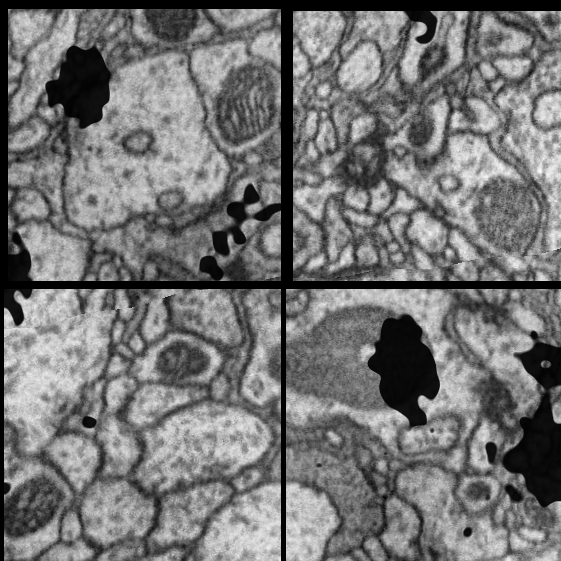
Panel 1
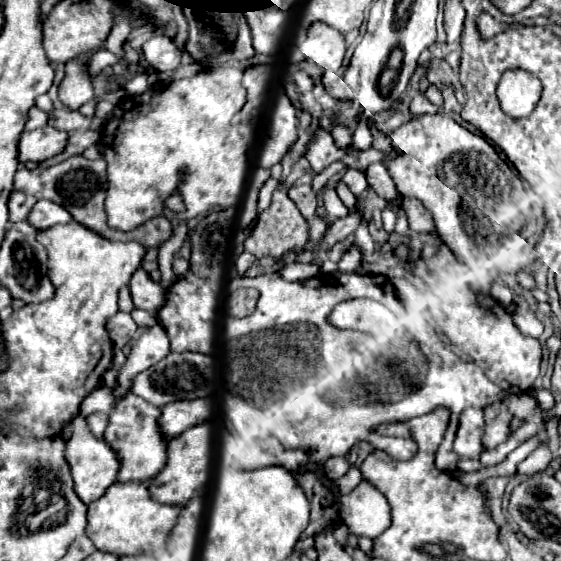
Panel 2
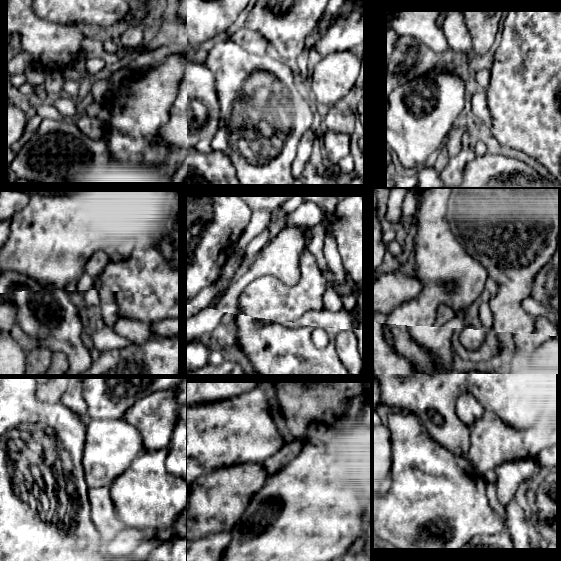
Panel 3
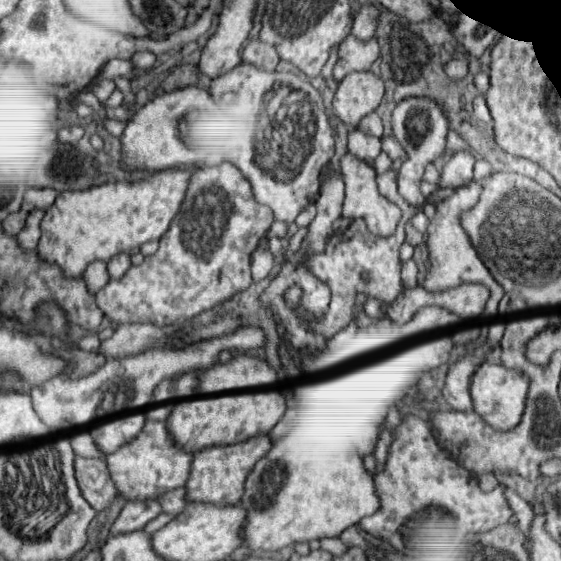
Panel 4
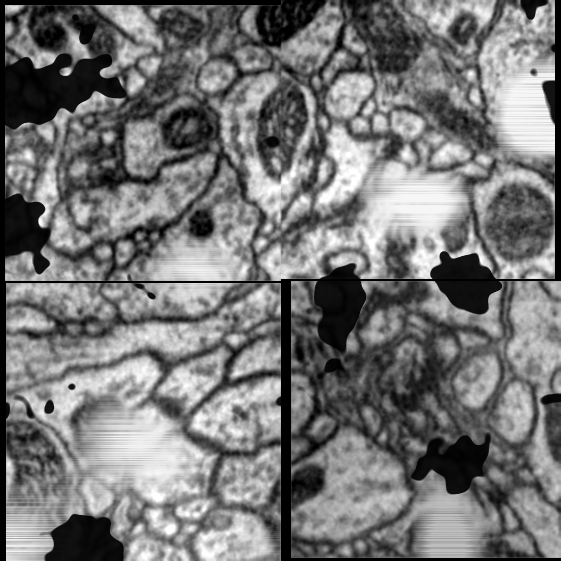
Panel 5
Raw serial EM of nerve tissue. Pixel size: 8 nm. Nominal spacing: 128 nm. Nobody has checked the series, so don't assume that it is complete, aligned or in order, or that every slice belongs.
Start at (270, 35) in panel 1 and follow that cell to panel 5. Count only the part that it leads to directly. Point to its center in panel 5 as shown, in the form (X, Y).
(274, 128)

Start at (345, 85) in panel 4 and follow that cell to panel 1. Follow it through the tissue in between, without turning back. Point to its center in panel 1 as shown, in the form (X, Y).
(359, 72)

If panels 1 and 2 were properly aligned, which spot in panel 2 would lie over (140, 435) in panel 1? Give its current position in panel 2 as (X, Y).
(142, 449)

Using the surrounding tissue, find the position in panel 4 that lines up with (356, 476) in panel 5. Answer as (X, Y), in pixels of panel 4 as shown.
(342, 464)

